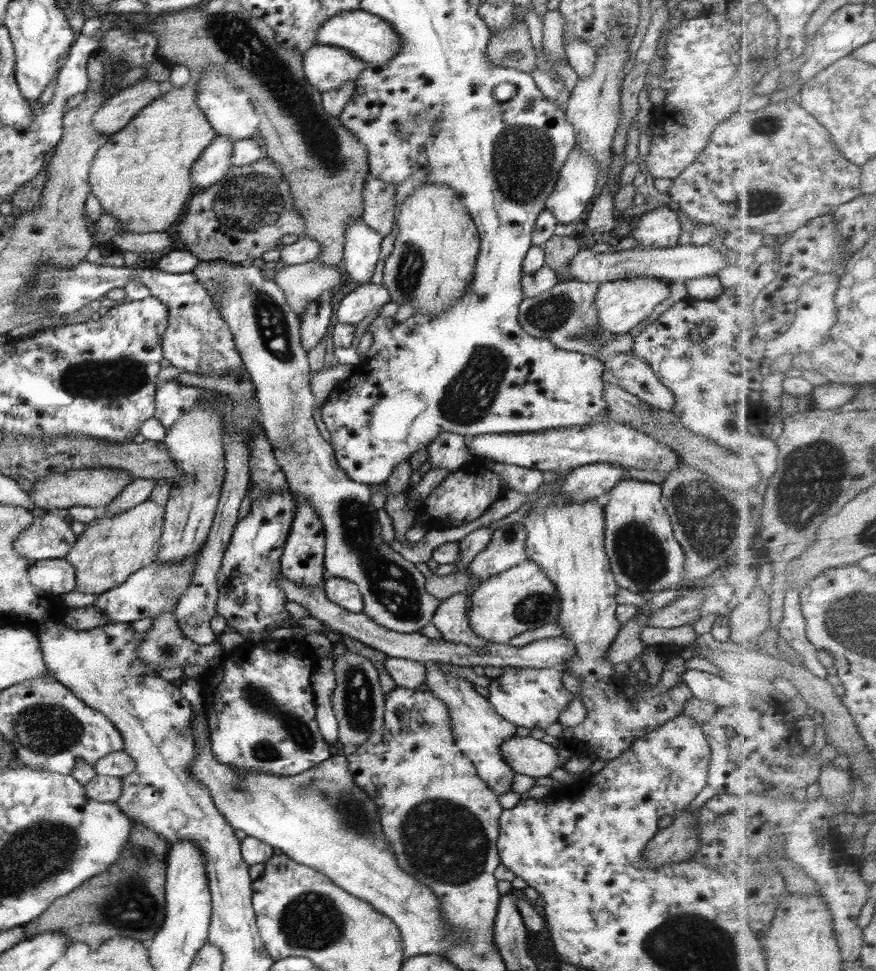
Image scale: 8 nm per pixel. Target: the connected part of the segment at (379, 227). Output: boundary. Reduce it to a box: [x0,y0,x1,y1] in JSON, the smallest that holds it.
[362,175,396,236]

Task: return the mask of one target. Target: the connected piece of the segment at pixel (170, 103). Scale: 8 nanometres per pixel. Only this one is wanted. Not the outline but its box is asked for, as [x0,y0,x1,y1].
[89,82,217,233]

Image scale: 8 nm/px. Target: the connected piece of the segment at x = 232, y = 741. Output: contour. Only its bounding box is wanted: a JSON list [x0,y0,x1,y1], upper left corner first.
[202,639,332,776]

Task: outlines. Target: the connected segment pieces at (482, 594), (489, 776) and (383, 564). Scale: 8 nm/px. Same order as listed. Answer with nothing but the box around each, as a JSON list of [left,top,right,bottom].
[[467,559,560,645],[425,662,516,798],[193,261,444,632]]

